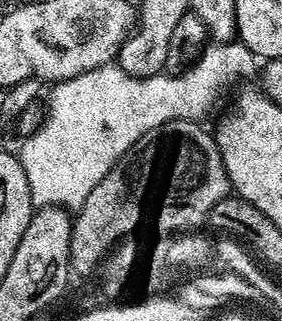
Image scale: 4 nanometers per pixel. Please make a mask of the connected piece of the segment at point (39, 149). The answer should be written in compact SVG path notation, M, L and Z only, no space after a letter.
M213 42L205 48L202 55L195 63L190 65L184 72L177 75L158 74L155 76L128 76L125 71L118 68L116 63L110 62L99 65L97 69L87 70L86 73L81 73L77 77L70 80L63 80L54 83L49 89L49 109L46 107L43 112L43 119L38 123L35 129L29 136L24 137L20 142L21 152L19 151L19 159L23 170L27 176L27 186L29 193L33 199L34 205L44 206L47 208L61 208L64 210L80 209L81 204L87 198L87 194L91 192L93 187L97 185L102 178L108 174L109 165L113 164L125 151L143 134L148 131L155 130L156 127L163 126L165 123L171 123L174 120L185 121L204 121L204 116L208 114L213 108L213 103L220 98L225 92L225 87L228 84L233 84L236 80L249 80L258 75L259 72L259 58L247 47L247 45L240 42Z

